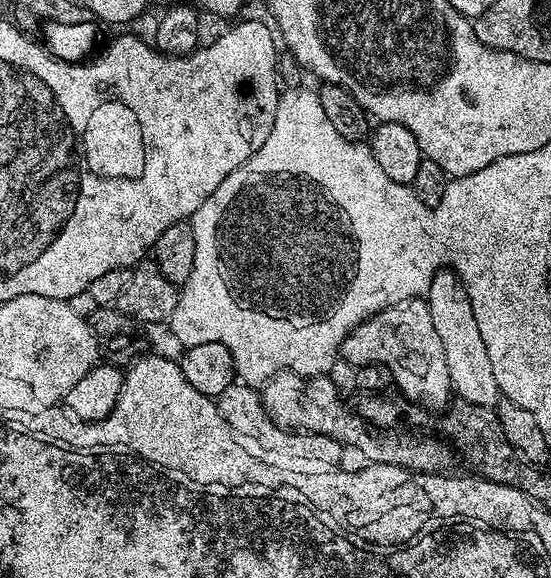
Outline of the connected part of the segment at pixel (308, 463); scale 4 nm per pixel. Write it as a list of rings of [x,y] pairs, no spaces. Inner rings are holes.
[[[235,381],[215,399],[223,421],[233,436],[259,461],[268,467],[278,467],[291,473],[311,475],[315,471],[332,471],[340,468],[342,444],[326,435],[307,435],[299,431],[287,431],[279,426],[267,413],[260,394],[246,383]]]

